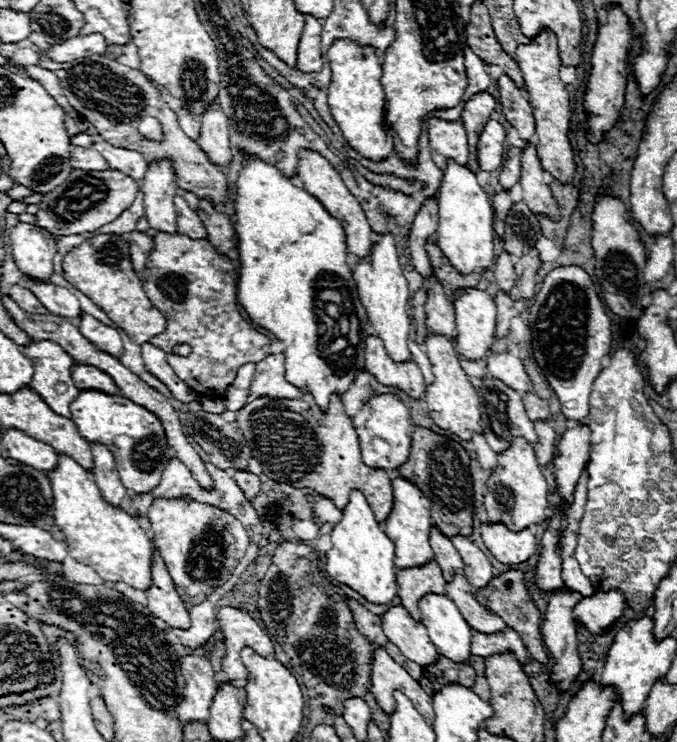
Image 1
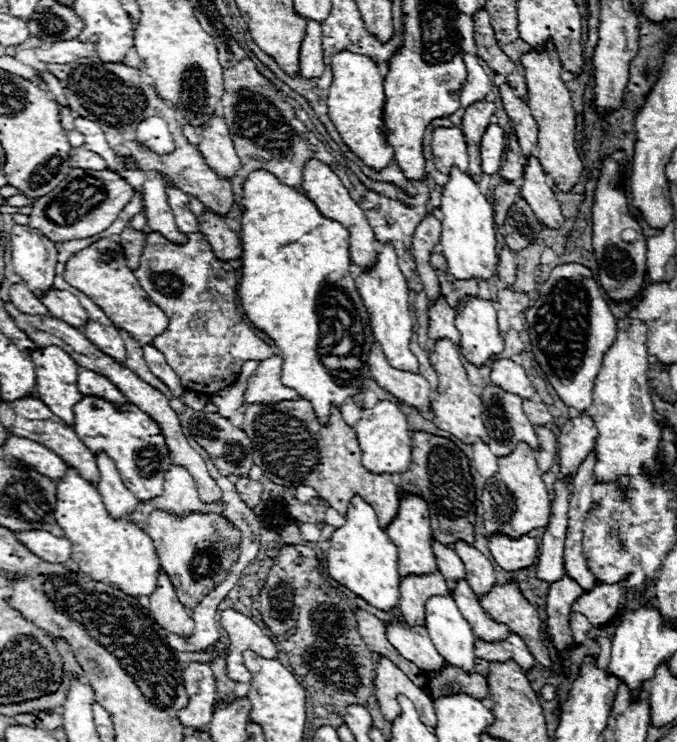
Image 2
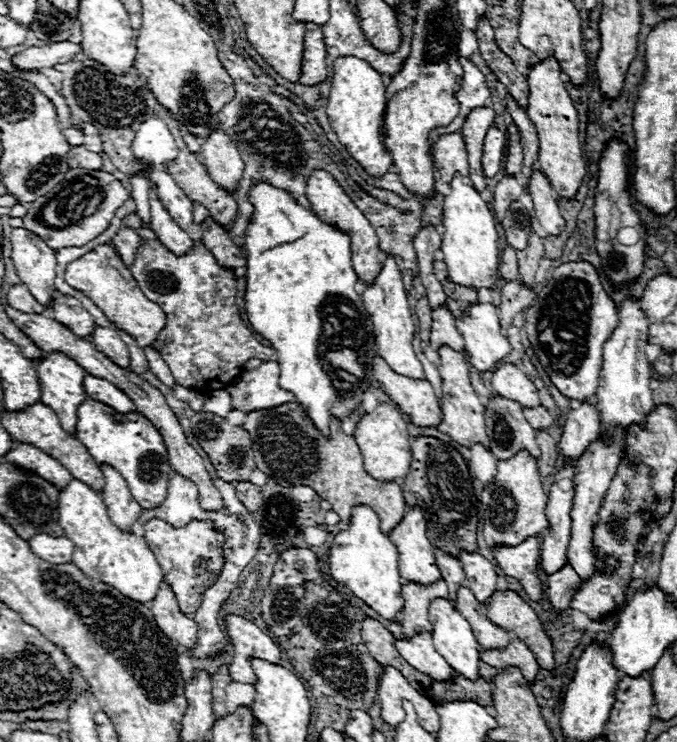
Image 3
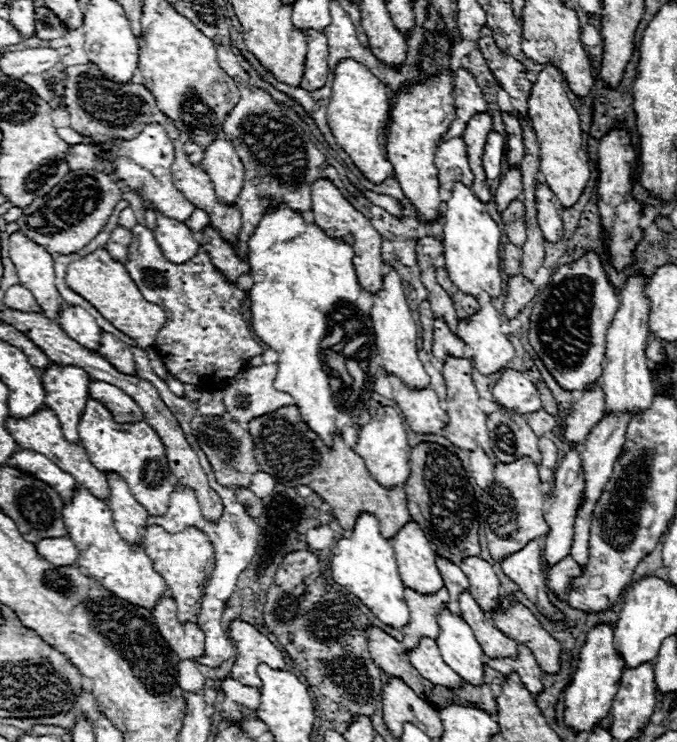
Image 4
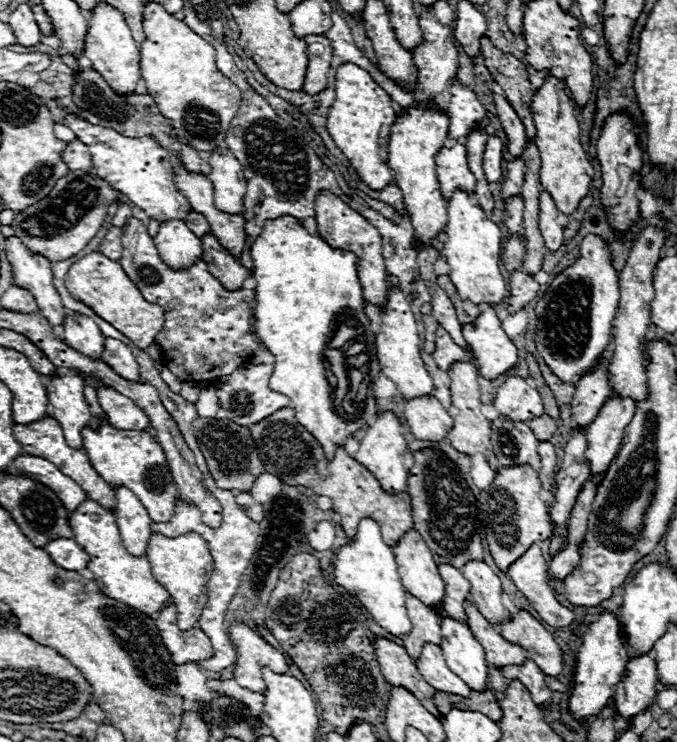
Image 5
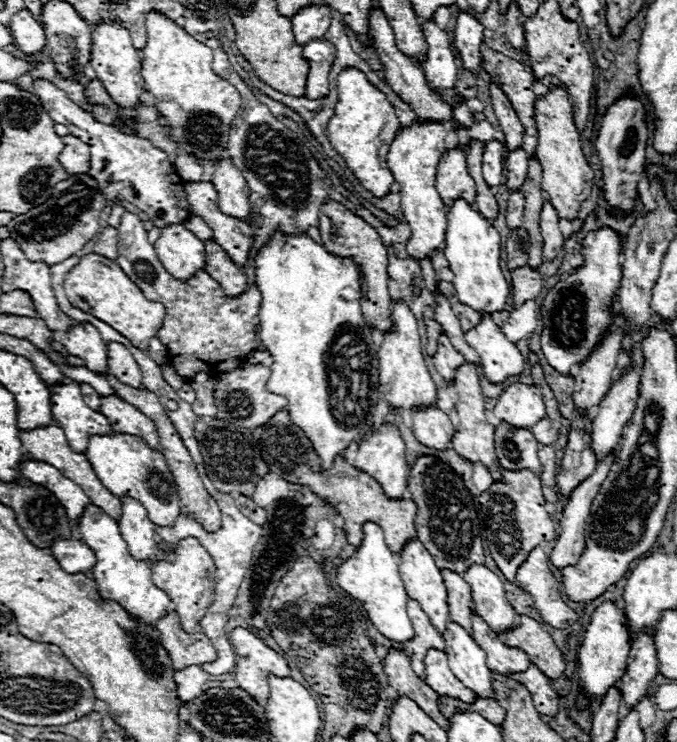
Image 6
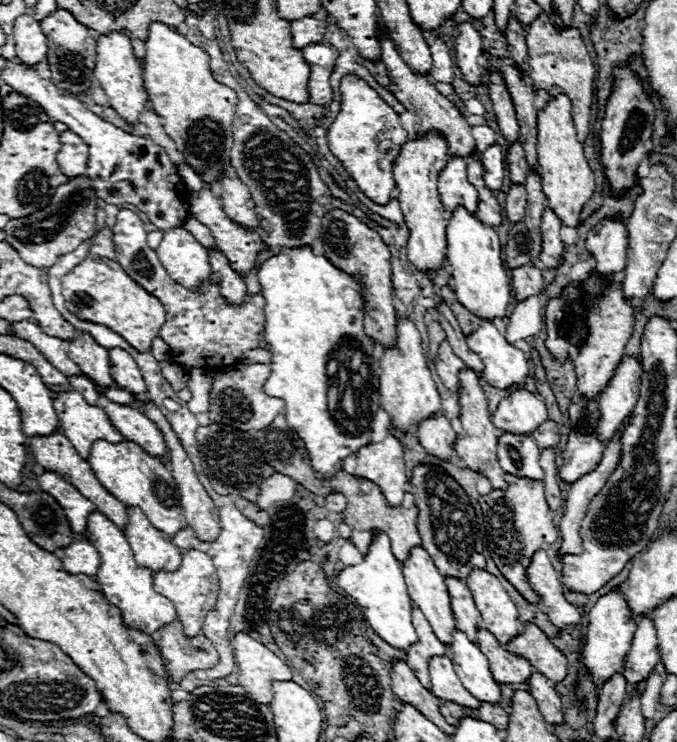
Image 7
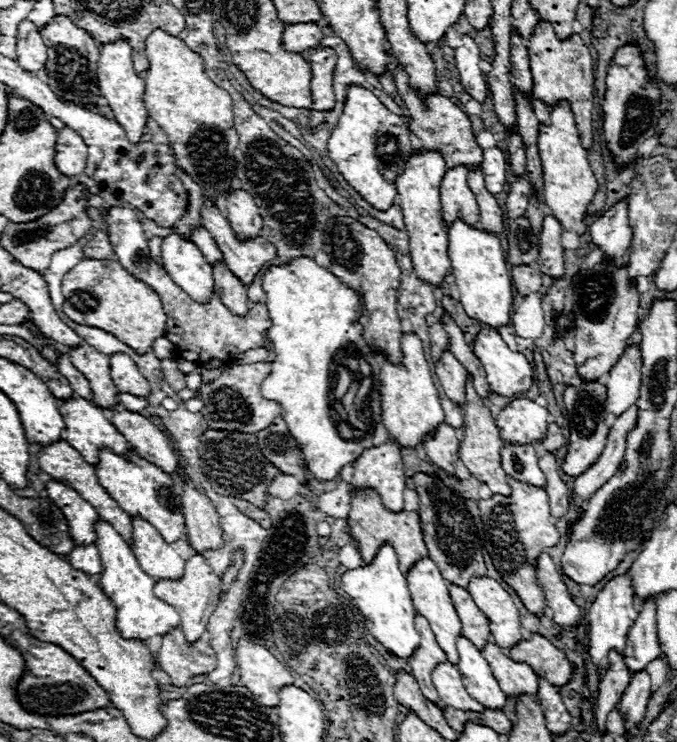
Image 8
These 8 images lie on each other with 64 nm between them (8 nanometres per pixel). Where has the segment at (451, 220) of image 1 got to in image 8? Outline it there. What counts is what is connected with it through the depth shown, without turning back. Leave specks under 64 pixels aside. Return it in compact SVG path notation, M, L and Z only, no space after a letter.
M456 220L448 228L448 258L452 264L456 286L460 290L460 302L466 308L466 314L496 330L500 326L508 326L514 296L512 296L510 272L506 280L508 262L500 246L500 240L494 234L488 234L478 228L470 228L462 220Z

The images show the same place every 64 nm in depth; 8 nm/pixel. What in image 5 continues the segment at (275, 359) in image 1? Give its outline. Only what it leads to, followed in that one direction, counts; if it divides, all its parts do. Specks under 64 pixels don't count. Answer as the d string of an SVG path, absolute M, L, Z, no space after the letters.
M258 364L258 366L250 366L250 368L248 366L240 368L238 372L234 372L230 376L222 376L222 380L216 388L222 416L236 422L236 424L240 424L240 426L252 426L252 424L258 424L258 420L264 420L266 416L278 412L280 408L290 406L288 396L272 392L268 388L268 380L270 380L272 372L274 372L272 366Z

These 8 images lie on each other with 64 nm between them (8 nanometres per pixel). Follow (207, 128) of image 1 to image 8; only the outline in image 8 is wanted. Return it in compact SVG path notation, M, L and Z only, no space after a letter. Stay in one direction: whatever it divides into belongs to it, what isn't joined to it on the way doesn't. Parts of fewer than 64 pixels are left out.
M230 192L226 198L226 208L230 226L234 228L234 234L238 234L240 240L252 240L254 236L260 236L264 222L258 212L258 206L254 204L254 198L248 192Z

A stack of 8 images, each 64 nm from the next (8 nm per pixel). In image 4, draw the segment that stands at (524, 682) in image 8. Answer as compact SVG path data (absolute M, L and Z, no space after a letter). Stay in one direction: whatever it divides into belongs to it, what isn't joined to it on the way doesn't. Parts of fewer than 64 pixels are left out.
M462 592L462 596L460 596L460 610L462 610L462 618L466 620L466 624L470 624L470 628L474 628L474 636L482 644L482 650L488 658L514 656L514 652L518 652L516 642L506 638L490 622L490 618L480 610L476 600L468 592Z

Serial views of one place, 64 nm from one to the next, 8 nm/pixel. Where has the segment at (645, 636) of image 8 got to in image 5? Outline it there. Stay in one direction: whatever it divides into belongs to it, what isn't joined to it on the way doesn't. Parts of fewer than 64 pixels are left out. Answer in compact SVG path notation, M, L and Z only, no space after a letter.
M648 652L646 656L630 658L614 694L618 714L630 720L642 708L648 708L656 696L656 682L656 660Z

